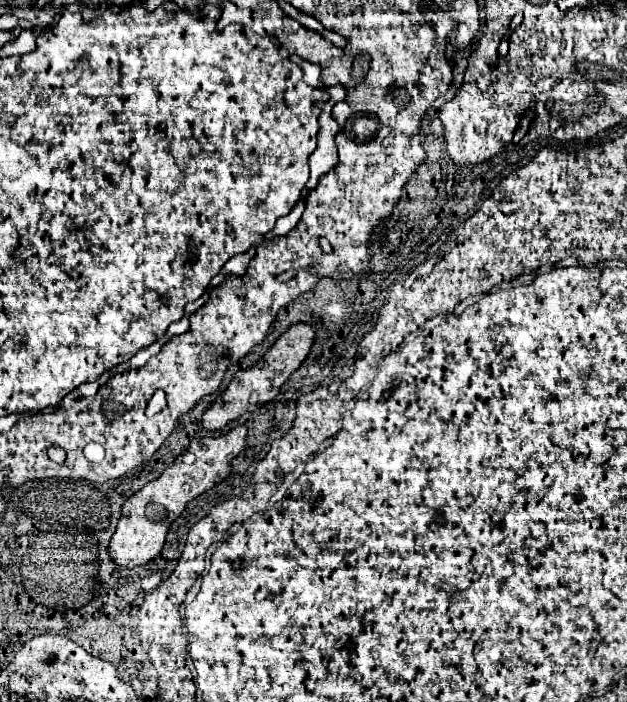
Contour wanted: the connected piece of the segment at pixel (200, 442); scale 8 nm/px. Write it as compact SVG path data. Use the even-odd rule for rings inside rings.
M238 426L226 436L192 440L188 450L178 456L176 462L168 466L158 480L148 482L140 492L124 502L122 518L110 542L110 556L114 558L114 562L120 568L146 566L162 550L170 524L184 512L186 504L206 490L214 488L214 484L226 480L230 476L230 462L244 450L244 446L246 426Z

